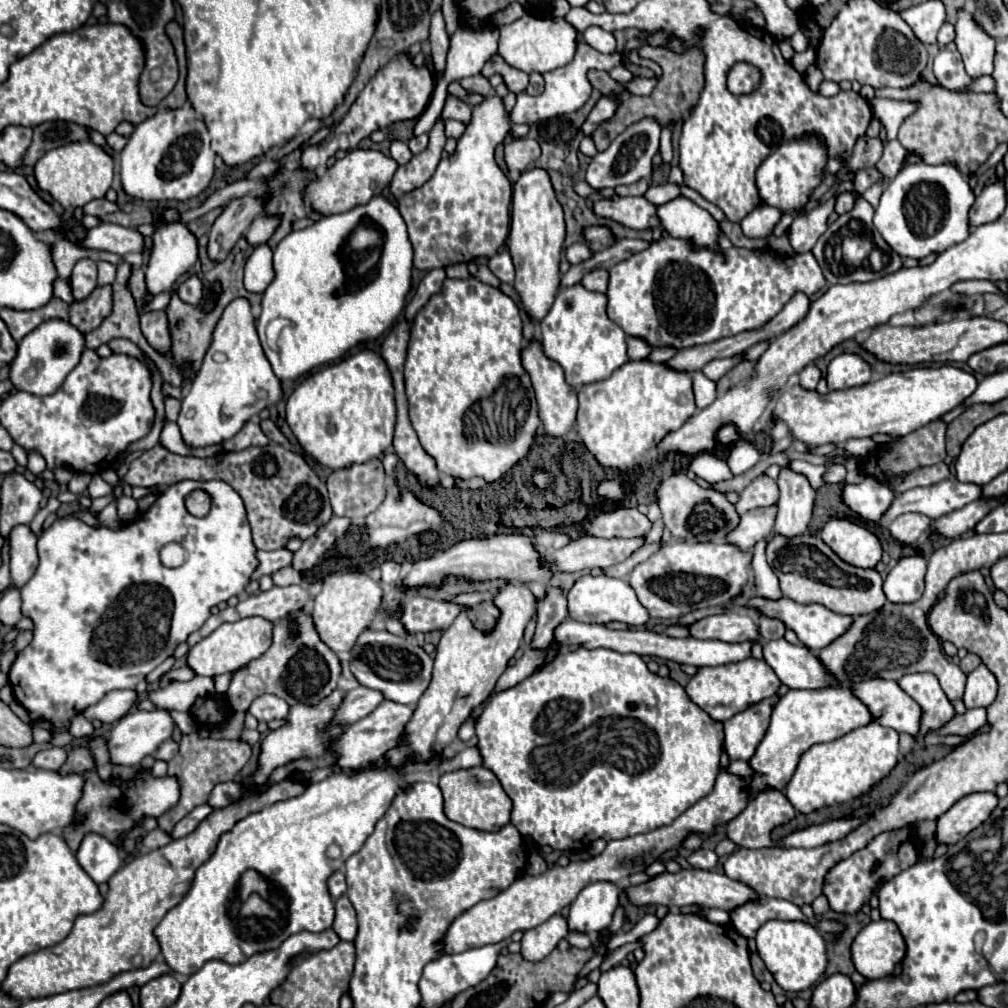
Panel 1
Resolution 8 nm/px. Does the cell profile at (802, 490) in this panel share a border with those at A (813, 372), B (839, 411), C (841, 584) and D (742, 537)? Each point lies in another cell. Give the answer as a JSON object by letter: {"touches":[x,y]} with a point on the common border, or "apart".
{"A":"apart","B":"apart","C":{"touches":[788,535]},"D":{"touches":[775,518]}}

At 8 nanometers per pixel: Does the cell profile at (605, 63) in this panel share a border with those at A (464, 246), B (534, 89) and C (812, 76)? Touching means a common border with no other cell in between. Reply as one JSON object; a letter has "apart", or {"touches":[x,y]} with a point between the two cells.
{"A":{"touches":[509,116]},"B":{"touches":[541,92]},"C":"apart"}

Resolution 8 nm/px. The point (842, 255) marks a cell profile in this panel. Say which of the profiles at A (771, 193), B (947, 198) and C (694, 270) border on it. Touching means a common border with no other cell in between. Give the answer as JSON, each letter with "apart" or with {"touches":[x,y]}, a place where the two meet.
{"A":"apart","B":{"touches":[883,238]},"C":{"touches":[816,260]}}

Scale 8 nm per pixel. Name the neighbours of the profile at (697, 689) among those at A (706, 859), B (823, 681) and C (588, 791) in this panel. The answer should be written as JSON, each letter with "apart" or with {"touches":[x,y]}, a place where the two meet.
{"A":"apart","B":{"touches":[773,671]},"C":{"touches":[700,707]}}

